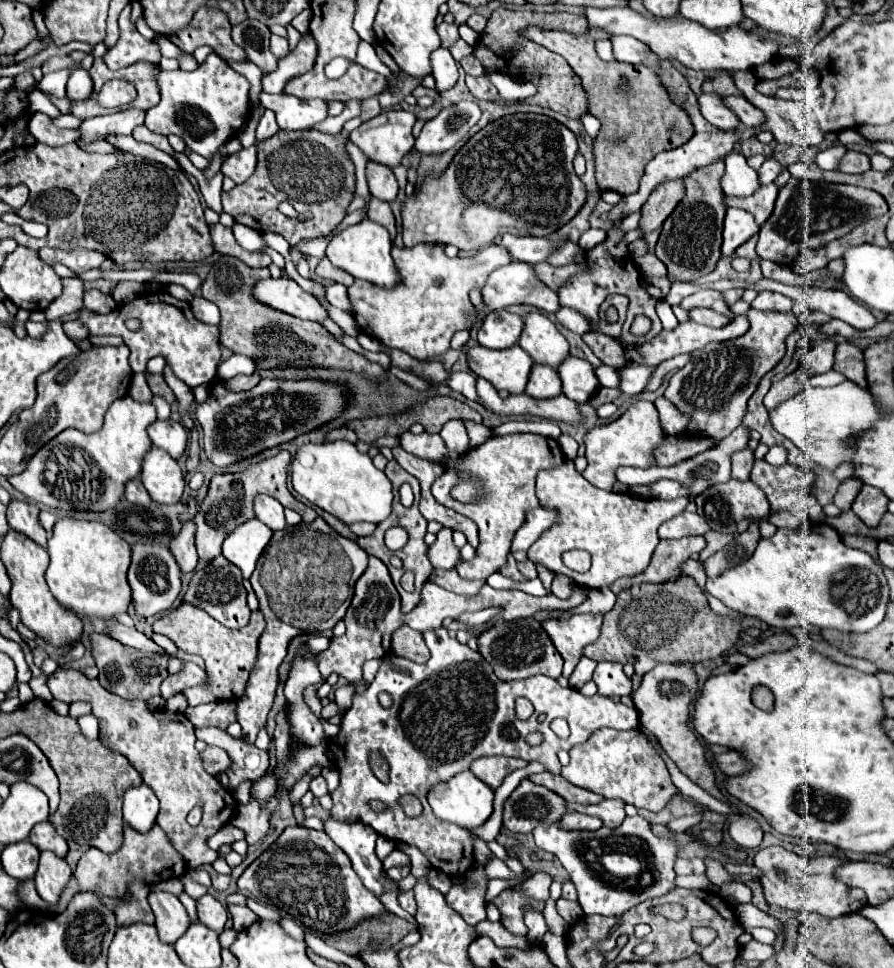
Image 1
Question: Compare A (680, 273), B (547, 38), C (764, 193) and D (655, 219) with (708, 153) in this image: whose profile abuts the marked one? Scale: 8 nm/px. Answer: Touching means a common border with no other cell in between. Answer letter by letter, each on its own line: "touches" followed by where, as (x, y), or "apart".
A: touches (703, 166)
B: touches (653, 158)
C: apart
D: touches (658, 186)

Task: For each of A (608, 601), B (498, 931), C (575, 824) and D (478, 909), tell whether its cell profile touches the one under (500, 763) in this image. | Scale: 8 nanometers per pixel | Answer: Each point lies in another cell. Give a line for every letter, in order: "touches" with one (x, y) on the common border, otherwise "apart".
A: apart
B: apart
C: apart
D: apart

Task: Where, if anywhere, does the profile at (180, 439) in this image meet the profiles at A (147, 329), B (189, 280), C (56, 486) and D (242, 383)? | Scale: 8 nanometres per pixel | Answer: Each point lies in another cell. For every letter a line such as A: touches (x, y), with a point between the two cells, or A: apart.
A: apart
B: apart
C: touches (148, 434)
D: apart

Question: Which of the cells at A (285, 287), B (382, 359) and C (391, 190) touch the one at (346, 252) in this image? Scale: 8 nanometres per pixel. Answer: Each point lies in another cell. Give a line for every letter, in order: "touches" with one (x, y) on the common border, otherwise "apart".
A: apart
B: apart
C: apart

